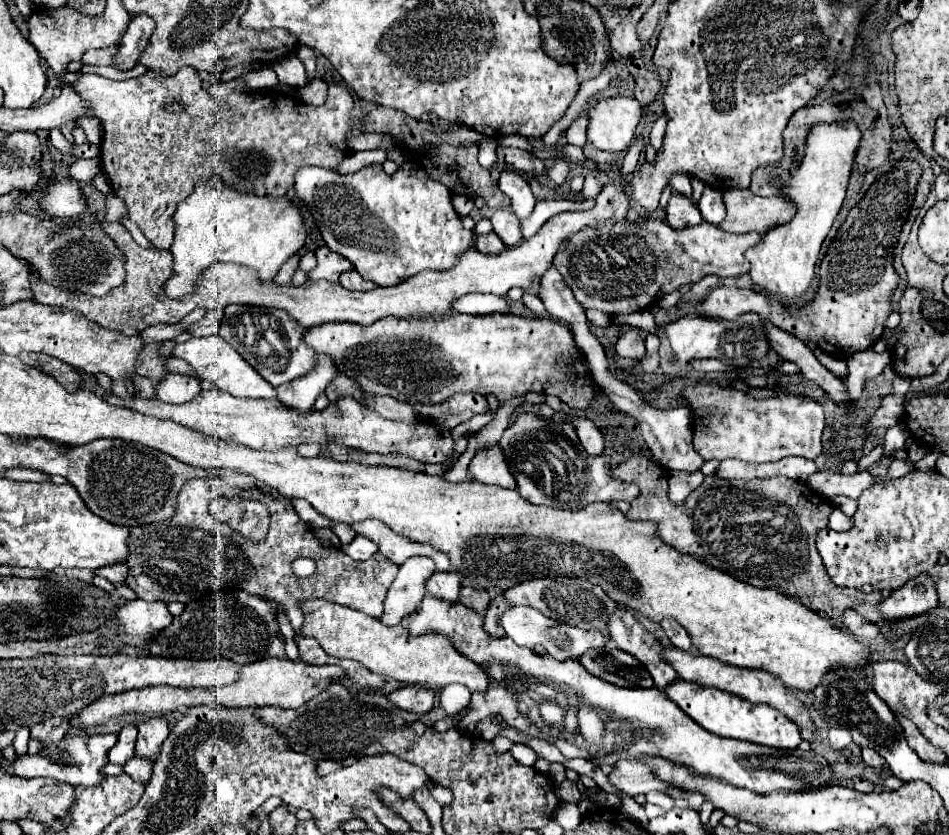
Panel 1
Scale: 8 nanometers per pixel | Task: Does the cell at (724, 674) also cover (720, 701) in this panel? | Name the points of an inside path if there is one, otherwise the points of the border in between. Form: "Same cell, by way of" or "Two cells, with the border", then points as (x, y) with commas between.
Two cells, with the border (695, 683), (726, 691), (748, 702)

